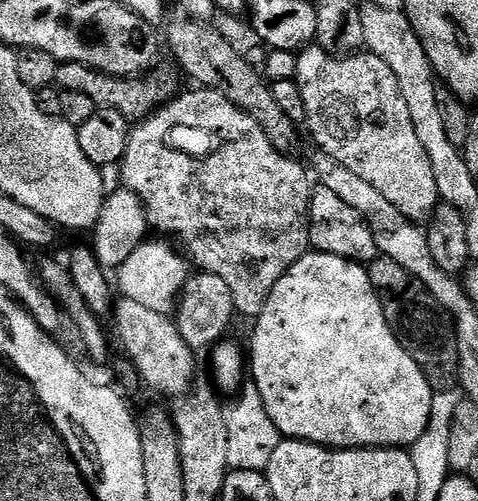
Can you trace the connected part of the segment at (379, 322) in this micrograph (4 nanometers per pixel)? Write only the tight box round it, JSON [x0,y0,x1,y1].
[249,251,433,448]

